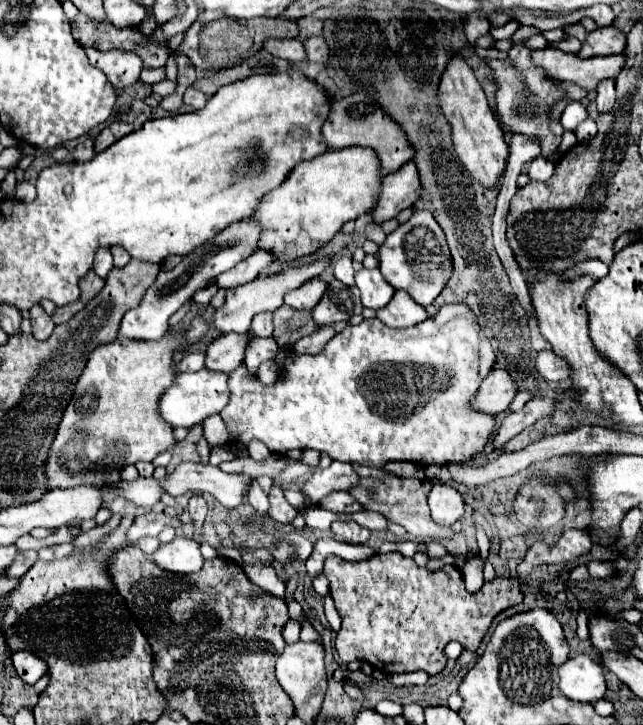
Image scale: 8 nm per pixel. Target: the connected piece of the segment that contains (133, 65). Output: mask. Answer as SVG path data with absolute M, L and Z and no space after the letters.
M86 50L90 64L100 68L108 82L114 86L114 90L124 90L132 84L136 84L142 62L136 58L136 54L124 54L122 50L118 52L98 52L98 50Z

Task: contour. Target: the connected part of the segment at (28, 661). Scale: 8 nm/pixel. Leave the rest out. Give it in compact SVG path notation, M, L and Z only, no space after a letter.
M26 650L14 652L12 654L12 662L14 662L14 668L16 668L18 676L26 684L36 684L48 672L48 664L44 660L40 660L38 656L26 652Z

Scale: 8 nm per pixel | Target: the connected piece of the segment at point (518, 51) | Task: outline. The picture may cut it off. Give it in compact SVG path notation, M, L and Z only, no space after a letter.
M516 42L512 50L508 52L510 62L508 60L486 60L486 64L494 72L494 82L498 88L496 90L496 112L504 124L504 130L508 130L510 134L524 134L530 140L538 140L542 146L542 156L550 158L558 150L562 142L562 134L564 134L564 126L560 124L560 120L550 120L548 116L550 110L562 98L584 100L586 90L572 82L554 80L540 66L532 64L530 54L532 50L524 42Z

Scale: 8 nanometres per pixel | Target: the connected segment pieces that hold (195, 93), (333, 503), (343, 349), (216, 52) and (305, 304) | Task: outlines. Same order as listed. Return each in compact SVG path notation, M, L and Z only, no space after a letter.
M188 88L186 94L184 94L184 104L200 110L200 108L204 108L204 104L206 104L206 96L204 96L200 90L196 90L196 88Z
M332 492L332 494L328 494L326 498L322 498L322 500L318 502L318 506L320 506L320 508L326 508L326 510L330 510L330 512L338 512L338 514L340 514L340 512L352 514L352 512L364 510L356 500L350 498L348 492Z
M446 304L434 318L428 318L412 328L388 328L378 318L362 320L358 326L348 326L334 336L322 354L304 356L288 354L288 378L276 382L276 388L260 384L248 376L246 366L238 366L230 374L230 402L220 412L230 438L248 444L252 438L262 440L270 452L282 454L290 448L314 448L328 452L340 462L358 462L378 468L390 460L408 460L418 466L466 462L484 452L496 420L490 414L470 408L482 380L496 362L490 340L480 332L476 314L466 304Z
M202 12L196 22L186 32L184 42L170 54L166 64L166 78L174 80L176 72L176 54L184 52L196 68L200 70L226 70L232 66L242 64L246 58L256 54L262 48L262 42L266 38L298 38L298 24L284 18L254 18L254 20L242 20L242 18L228 18L216 12Z
M312 278L310 282L302 284L300 288L292 290L290 294L286 294L284 296L284 304L292 306L292 308L298 308L298 310L312 310L320 302L326 286L328 284L324 280Z

